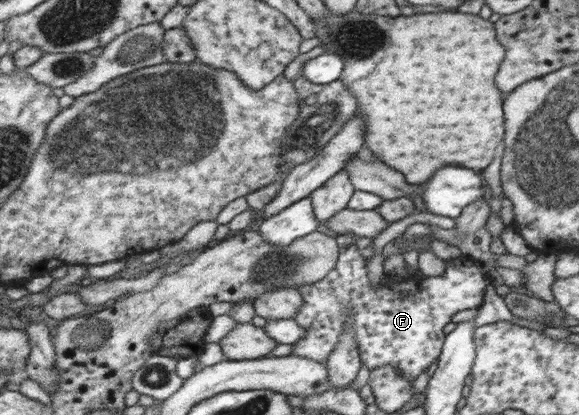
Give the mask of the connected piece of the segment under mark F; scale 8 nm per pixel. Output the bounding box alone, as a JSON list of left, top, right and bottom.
[291,244,491,382]

